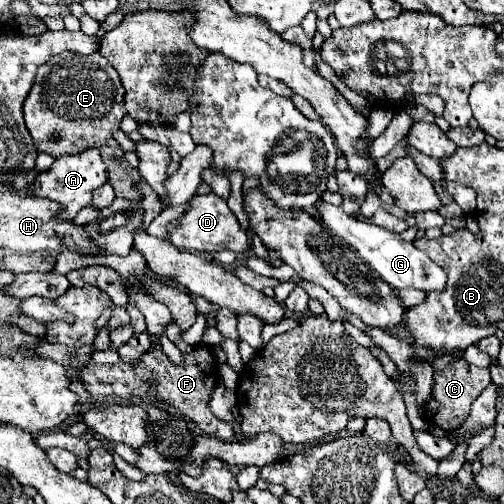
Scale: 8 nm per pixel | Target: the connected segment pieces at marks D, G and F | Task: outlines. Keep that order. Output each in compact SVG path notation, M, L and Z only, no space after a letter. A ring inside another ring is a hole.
M216 194L206 196L194 196L190 200L190 210L184 214L180 226L174 226L170 230L170 242L176 248L182 250L198 250L198 252L220 252L220 250L232 250L232 252L246 252L248 250L248 234L240 226L234 212L226 206L226 200L222 200Z
M320 202L318 206L320 220L328 230L332 230L338 238L342 238L346 244L350 244L358 256L370 264L370 268L392 288L416 288L424 292L444 292L446 288L446 272L434 264L424 252L420 252L412 242L404 242L398 234L388 232L380 226L374 226L370 222L362 222L350 214L346 214L340 206L332 206L326 202Z
M202 344L194 346L194 350L190 354L184 354L182 364L174 364L162 352L162 348L150 348L146 352L146 356L142 356L142 362L138 366L122 364L122 360L118 364L104 366L104 364L96 364L90 360L88 366L84 370L80 370L80 378L84 380L86 390L94 398L114 398L124 404L144 404L144 400L164 402L164 404L176 406L186 418L194 420L196 426L204 434L226 440L226 442L234 440L232 426L224 420L218 420L208 406L208 402L212 398L212 390L220 382L216 358L214 358L210 346L202 346Z

